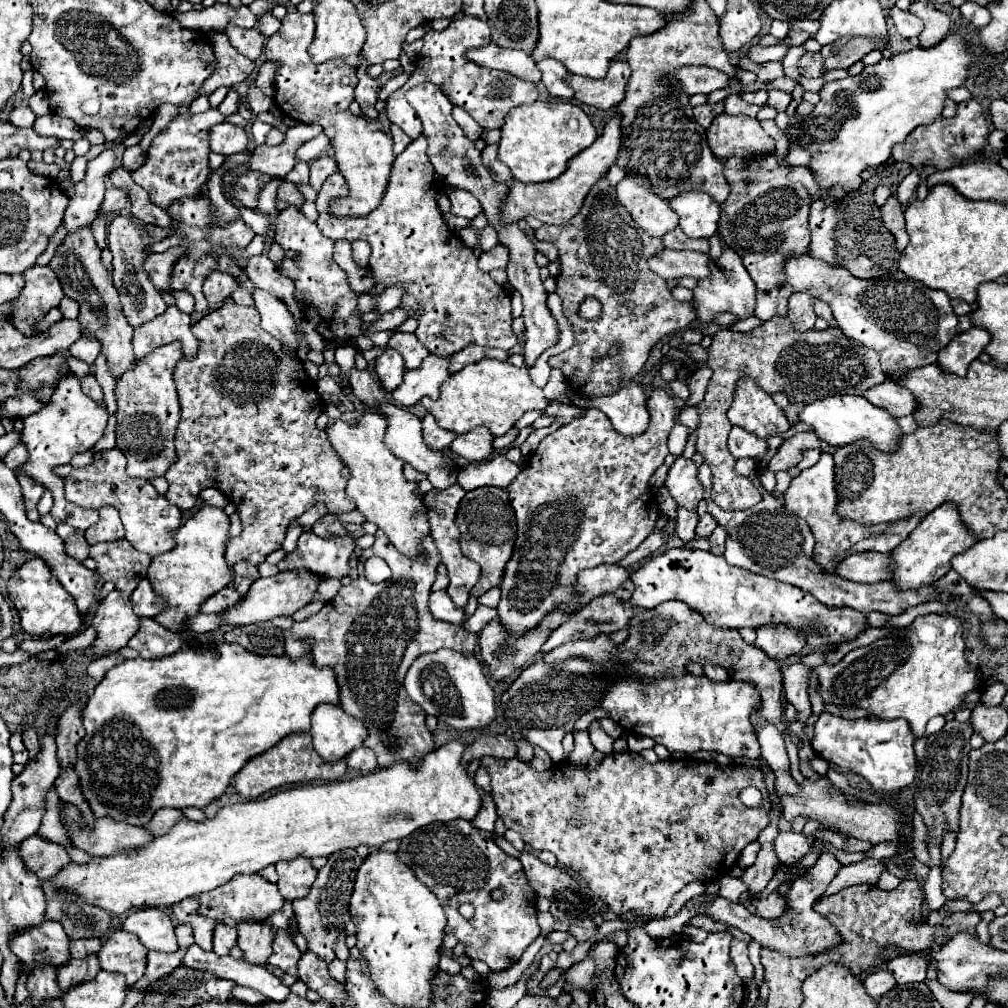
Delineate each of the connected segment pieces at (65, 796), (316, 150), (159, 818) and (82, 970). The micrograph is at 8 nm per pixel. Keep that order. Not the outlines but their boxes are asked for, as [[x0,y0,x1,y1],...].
[[55,769,93,825],[297,135,329,161],[145,809,183,837],[57,955,101,991]]

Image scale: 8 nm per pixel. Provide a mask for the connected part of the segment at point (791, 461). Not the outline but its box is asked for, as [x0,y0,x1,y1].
[767,433,819,473]

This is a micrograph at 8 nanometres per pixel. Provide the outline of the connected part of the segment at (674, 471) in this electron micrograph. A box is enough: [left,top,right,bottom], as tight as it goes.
[665,457,703,509]

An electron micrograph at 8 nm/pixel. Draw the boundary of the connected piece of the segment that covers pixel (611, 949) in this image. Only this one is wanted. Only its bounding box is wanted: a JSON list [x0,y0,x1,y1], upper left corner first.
[589,941,617,977]

